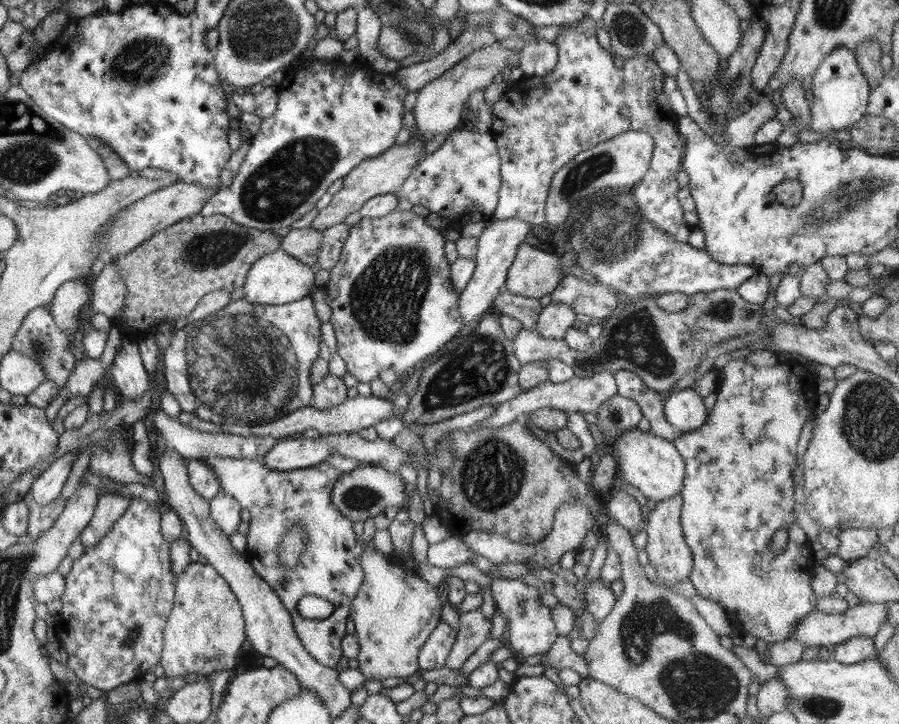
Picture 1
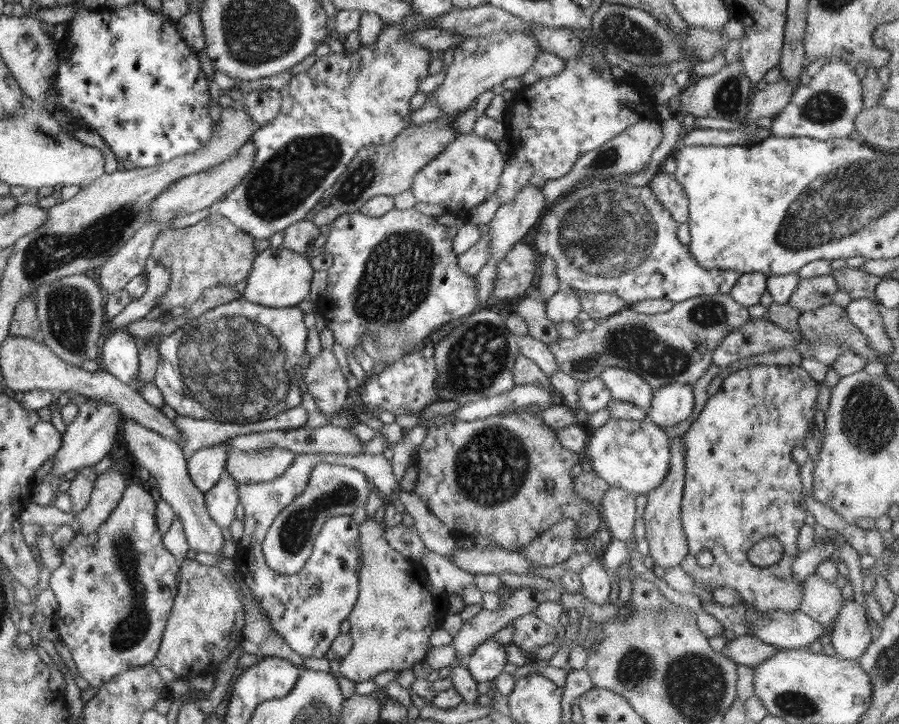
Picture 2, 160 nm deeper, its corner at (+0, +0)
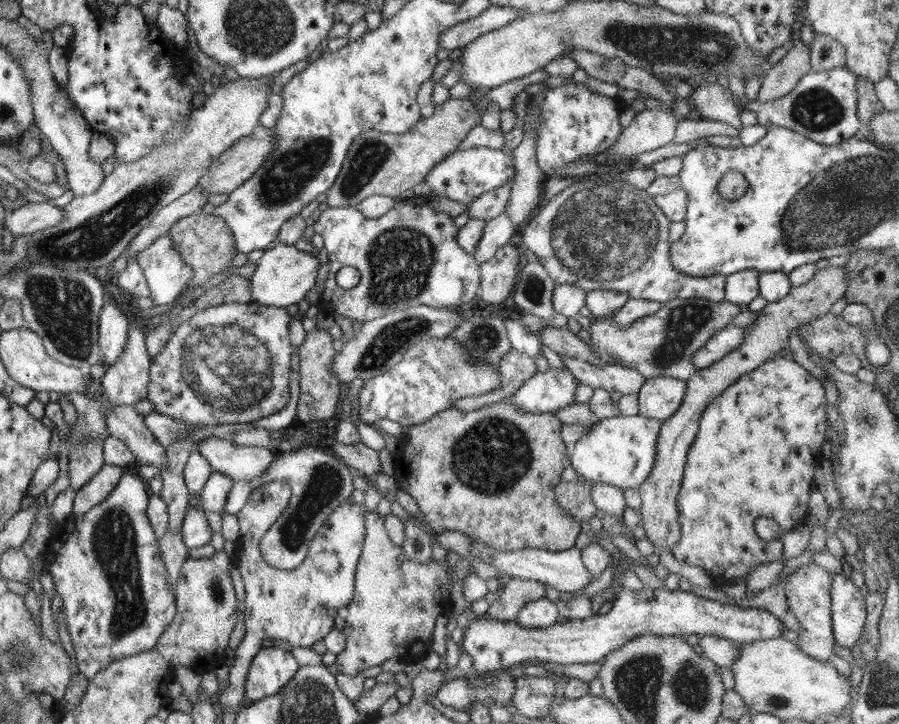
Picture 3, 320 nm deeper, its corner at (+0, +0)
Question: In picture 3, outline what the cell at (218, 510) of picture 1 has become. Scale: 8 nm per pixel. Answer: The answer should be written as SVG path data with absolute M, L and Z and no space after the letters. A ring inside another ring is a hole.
M220 471L212 472L199 494L200 505L205 512L216 512L221 517L226 514L226 500L230 489L234 486L233 481Z

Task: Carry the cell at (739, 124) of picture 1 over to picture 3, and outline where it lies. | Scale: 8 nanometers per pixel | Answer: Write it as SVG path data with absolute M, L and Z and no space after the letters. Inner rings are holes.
M804 42L788 46L788 54L762 78L762 87L756 101L768 102L792 92L796 84L810 71L810 50Z

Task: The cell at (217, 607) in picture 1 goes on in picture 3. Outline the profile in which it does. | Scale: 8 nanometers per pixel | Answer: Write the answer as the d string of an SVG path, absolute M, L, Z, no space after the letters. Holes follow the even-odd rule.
M216 551L212 558L187 559L181 567L180 577L175 586L177 610L175 617L172 625L168 626L168 629L160 636L158 643L155 644L156 650L168 664L171 664L172 668L187 666L196 674L202 675L220 668L227 660L228 654L224 649L228 648L230 636L237 623L237 599L230 578L230 569L233 564L234 560L231 560L224 551Z

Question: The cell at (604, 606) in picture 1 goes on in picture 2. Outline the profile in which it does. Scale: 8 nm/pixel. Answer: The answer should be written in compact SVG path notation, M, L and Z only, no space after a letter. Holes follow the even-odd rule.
M599 553L594 555L590 564L584 566L579 577L582 582L581 592L588 600L596 604L609 602L613 577L601 565Z

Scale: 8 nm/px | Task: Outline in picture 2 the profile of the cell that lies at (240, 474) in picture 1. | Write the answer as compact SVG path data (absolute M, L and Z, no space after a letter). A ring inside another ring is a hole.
M295 454L293 463L280 475L268 482L258 483L236 483L238 496L240 500L241 512L244 512L244 535L237 543L237 554L233 558L236 569L243 580L248 585L251 595L255 598L257 605L270 618L270 623L274 627L274 631L284 639L286 644L296 652L296 654L314 658L324 658L326 652L330 650L332 642L341 634L341 624L347 620L352 607L356 604L359 593L359 576L361 568L360 538L359 525L354 522L351 516L332 516L321 526L321 530L313 544L313 552L306 562L306 565L294 575L280 575L271 570L264 561L262 546L266 538L268 530L274 523L276 516L290 506L298 496L304 494L304 489L308 488L308 479L310 478L314 465L328 462L328 464L339 464L355 468L363 472L370 482L376 486L376 491L384 493L386 496L398 493L405 489L398 484L397 478L393 473L391 461L387 460L383 454L364 454L357 455L326 455L318 454Z

